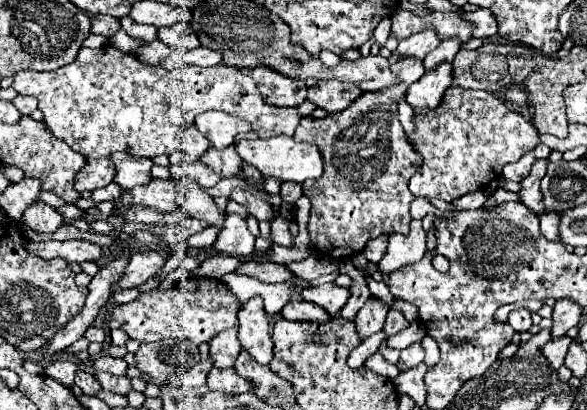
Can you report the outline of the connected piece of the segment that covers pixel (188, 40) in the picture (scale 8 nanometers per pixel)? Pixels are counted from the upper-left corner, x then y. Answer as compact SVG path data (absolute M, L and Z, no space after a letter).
M180 22L174 26L158 28L158 40L164 42L166 46L178 48L178 50L190 50L190 48L200 46L190 22Z

